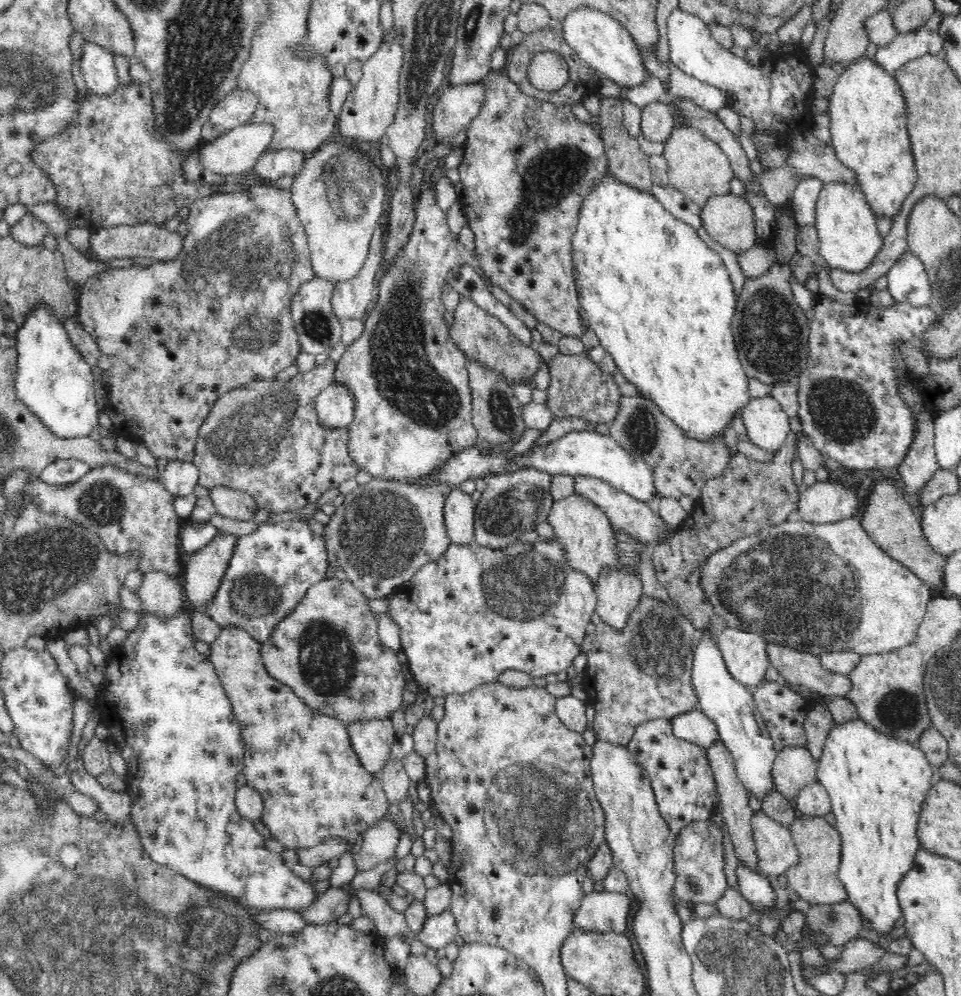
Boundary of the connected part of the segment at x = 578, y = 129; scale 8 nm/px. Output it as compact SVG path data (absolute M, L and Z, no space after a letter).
M505 67L491 69L479 84L481 84L481 96L483 96L479 113L464 130L466 142L463 146L463 160L458 167L465 190L461 201L466 207L466 213L468 213L467 226L474 232L477 258L491 282L502 288L510 298L515 298L520 302L523 308L529 310L538 322L548 324L563 335L579 338L589 328L589 322L586 311L579 301L579 290L576 284L574 261L572 260L572 238L574 238L578 226L580 212L582 212L590 194L594 193L611 176L610 161L608 161L608 155L604 150L601 134L590 127L590 124L582 122L576 116L571 104L555 103L548 101L548 99L542 99L542 97L534 97L534 95L526 93L524 89L520 89L520 85L508 76Z

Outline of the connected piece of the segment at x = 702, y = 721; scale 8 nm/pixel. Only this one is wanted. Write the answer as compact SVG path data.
M700 708L672 719L674 733L688 742L708 749L723 742L718 723L702 712Z

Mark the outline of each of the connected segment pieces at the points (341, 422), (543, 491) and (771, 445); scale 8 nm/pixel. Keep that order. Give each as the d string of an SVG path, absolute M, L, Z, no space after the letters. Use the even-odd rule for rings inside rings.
M324 388L315 399L316 423L328 433L346 430L352 422L352 400L342 388Z
M534 468L498 474L486 479L486 489L482 490L474 509L474 542L478 546L499 548L547 520L553 503L548 496L548 479L546 471Z
M768 394L752 398L743 409L744 425L754 445L768 450L779 450L790 434L788 414L781 403Z

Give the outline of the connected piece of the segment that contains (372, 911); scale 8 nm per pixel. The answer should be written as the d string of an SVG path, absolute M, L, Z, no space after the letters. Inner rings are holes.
M351 883L340 886L348 896L356 898L362 907L362 916L366 916L375 926L375 935L383 941L400 937L410 948L410 954L426 954L428 947L408 926L402 910L390 906L388 902L376 891L366 888L354 888Z

